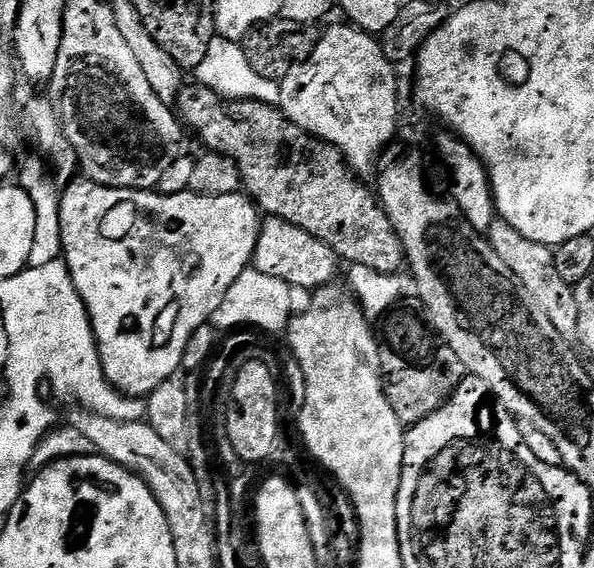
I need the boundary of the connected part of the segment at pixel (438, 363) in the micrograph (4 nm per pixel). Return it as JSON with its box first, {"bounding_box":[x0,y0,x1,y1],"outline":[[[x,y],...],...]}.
{"bounding_box":[379,305,467,425],"outline":[[[398,305],[380,320],[381,331],[379,327],[385,395],[402,425],[412,425],[431,417],[431,413],[438,411],[453,396],[467,375],[455,349],[451,349],[451,345],[433,330],[428,318],[417,311],[408,311],[405,305]]]}

